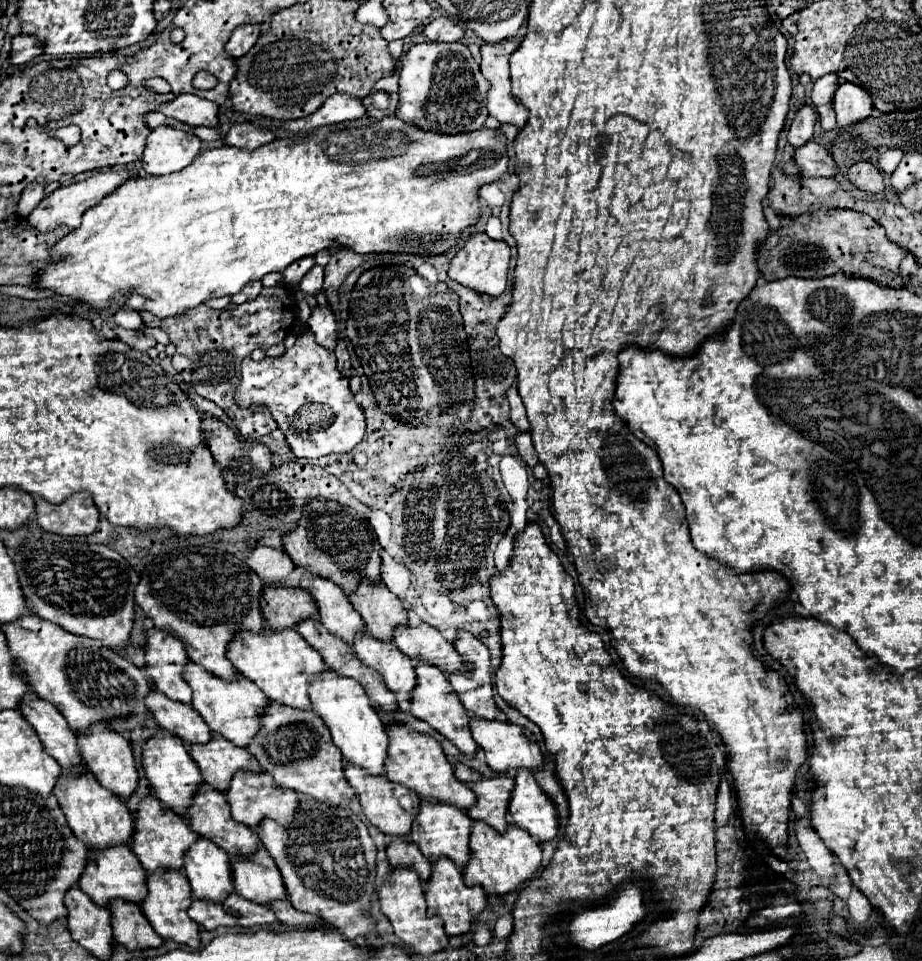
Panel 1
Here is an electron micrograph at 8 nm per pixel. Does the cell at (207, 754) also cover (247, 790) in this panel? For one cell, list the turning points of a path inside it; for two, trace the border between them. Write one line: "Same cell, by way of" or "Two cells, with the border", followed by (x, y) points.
Two cells, with the border (225, 793), (237, 771), (243, 770), (253, 773), (260, 773), (262, 771)

